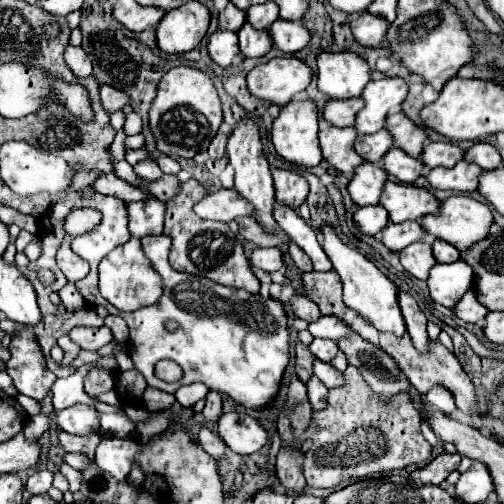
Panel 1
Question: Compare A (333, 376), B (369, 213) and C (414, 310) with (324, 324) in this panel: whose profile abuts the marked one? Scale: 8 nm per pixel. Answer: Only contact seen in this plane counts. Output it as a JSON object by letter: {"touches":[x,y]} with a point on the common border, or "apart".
{"A":"apart","B":"apart","C":"apart"}

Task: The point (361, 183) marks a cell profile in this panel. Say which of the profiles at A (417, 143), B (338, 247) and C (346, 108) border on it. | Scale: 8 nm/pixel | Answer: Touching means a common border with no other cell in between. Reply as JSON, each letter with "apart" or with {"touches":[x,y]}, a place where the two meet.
{"A":"apart","B":"apart","C":"apart"}

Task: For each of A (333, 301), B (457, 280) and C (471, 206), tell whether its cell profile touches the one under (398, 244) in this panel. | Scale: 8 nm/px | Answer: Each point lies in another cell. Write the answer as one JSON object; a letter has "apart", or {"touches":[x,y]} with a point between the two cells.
{"A":"apart","B":"apart","C":{"touches":[424,228]}}

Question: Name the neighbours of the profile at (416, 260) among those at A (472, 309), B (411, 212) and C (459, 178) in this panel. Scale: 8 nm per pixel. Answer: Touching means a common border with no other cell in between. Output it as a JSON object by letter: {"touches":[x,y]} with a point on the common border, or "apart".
{"A":"apart","B":"apart","C":"apart"}

